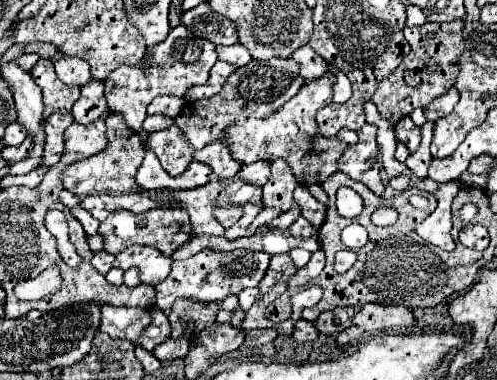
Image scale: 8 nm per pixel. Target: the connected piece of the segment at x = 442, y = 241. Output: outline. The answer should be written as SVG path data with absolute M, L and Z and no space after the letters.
M461 181L443 183L439 187L439 191L435 193L435 197L437 197L436 209L423 223L417 225L417 233L421 239L425 239L425 241L429 241L429 243L433 243L445 251L455 249L455 241L451 237L451 201L459 189L461 189Z

